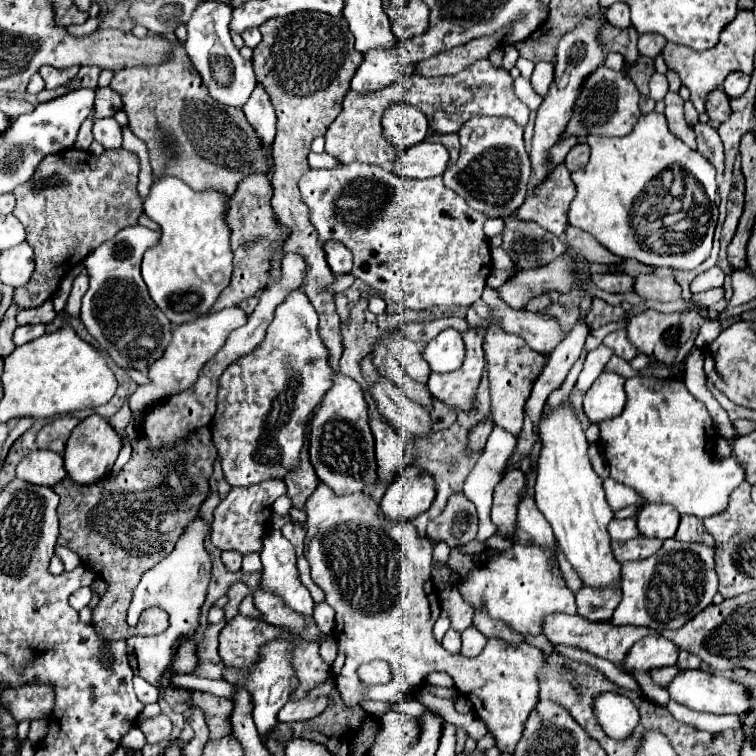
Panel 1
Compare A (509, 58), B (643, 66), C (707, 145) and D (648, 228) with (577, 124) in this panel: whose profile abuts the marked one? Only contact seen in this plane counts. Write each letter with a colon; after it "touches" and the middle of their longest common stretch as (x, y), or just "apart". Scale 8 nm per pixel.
A: apart
B: touches (633, 83)
C: apart
D: touches (616, 136)

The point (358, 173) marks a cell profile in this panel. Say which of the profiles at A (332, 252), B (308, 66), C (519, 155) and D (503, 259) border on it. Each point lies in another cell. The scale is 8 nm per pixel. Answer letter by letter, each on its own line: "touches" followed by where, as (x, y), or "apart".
A: touches (344, 246)
B: touches (307, 209)
C: touches (463, 198)
D: touches (491, 257)

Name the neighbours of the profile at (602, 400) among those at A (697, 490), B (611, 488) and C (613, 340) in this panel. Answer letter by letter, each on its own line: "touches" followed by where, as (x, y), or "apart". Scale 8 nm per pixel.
A: touches (623, 406)
B: apart
C: apart

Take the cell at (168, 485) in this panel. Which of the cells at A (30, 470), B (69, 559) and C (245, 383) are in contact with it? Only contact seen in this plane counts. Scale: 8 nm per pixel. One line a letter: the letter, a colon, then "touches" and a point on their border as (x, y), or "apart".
A: touches (59, 482)
B: touches (79, 557)
C: touches (213, 442)

